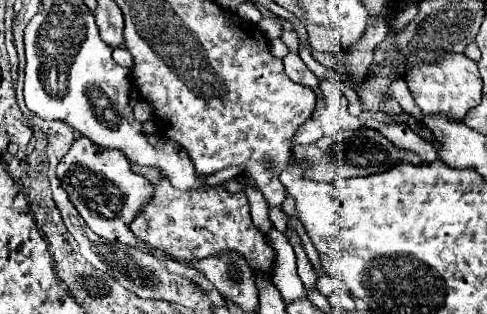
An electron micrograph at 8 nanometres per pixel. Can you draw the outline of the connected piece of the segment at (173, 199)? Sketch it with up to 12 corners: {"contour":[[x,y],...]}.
{"contour":[[167,179],[131,229],[179,261],[239,251],[273,273],[247,197]]}

